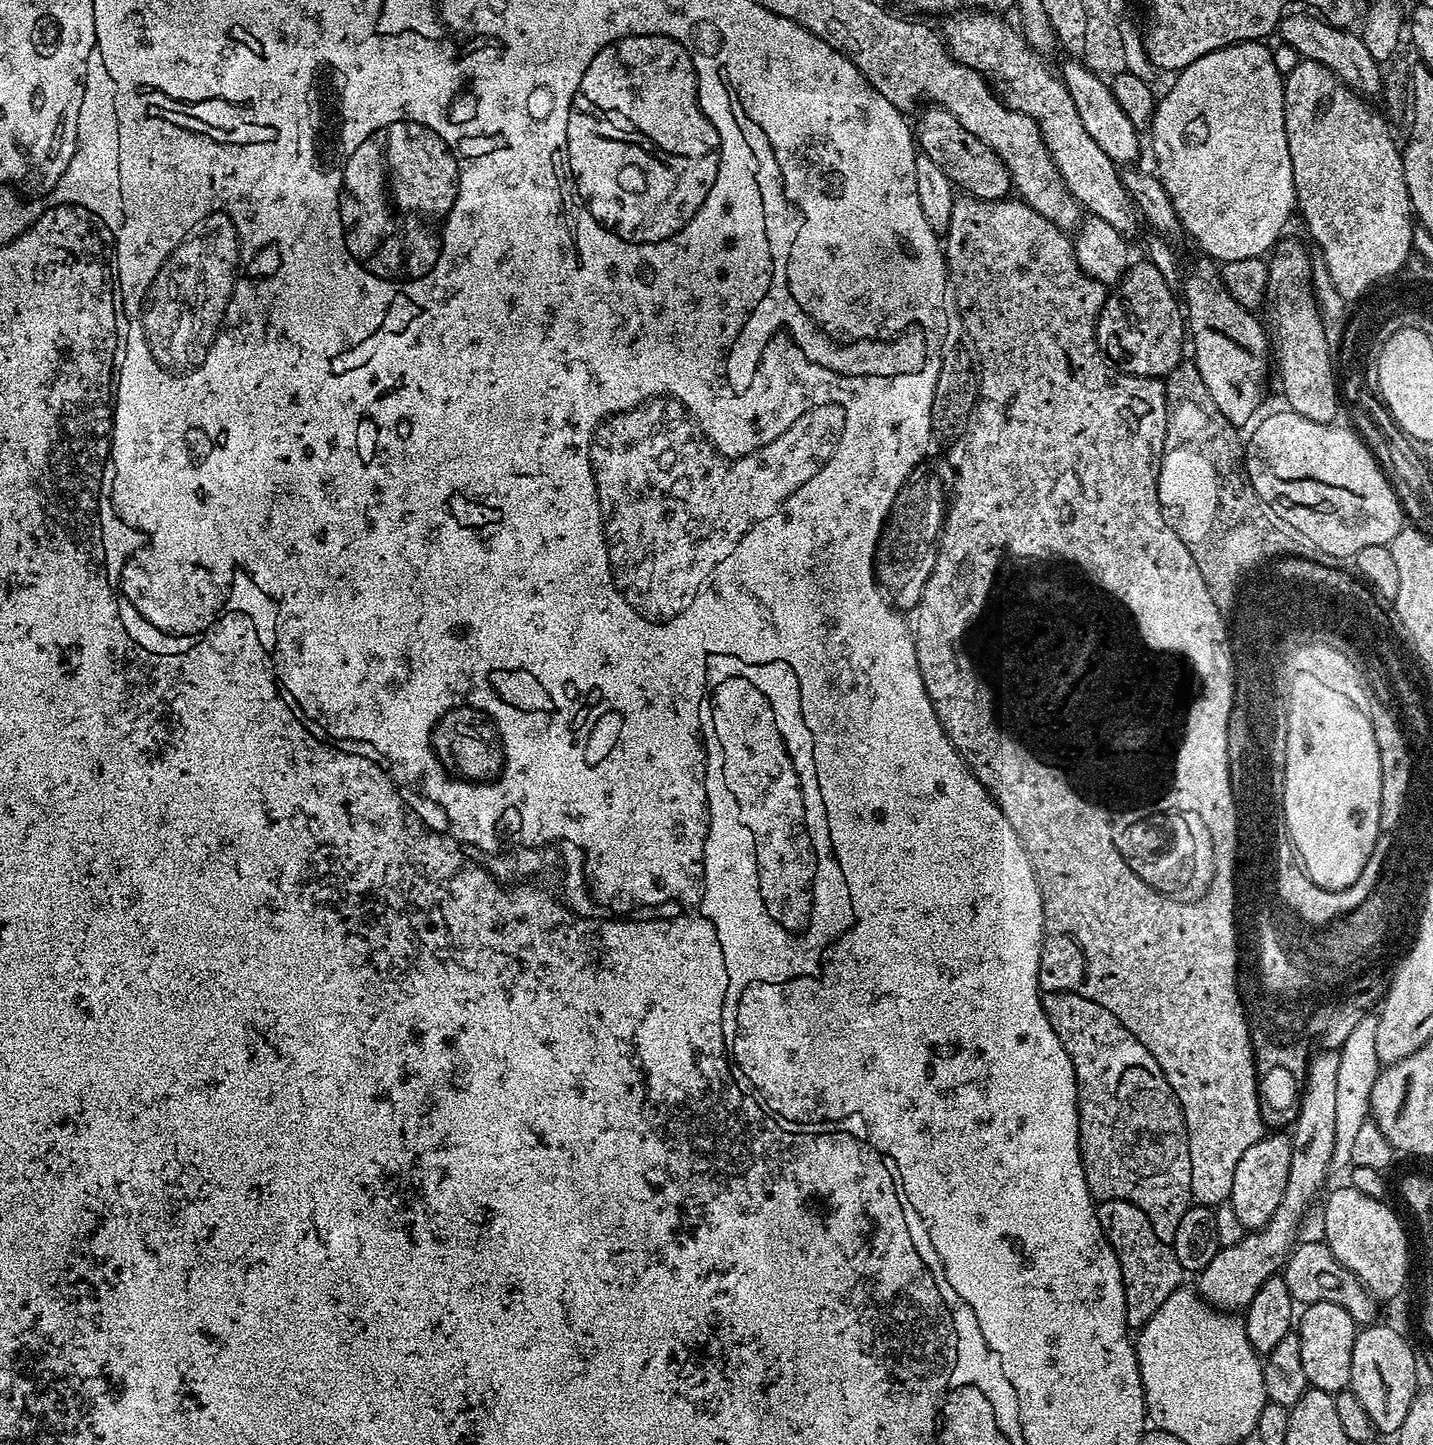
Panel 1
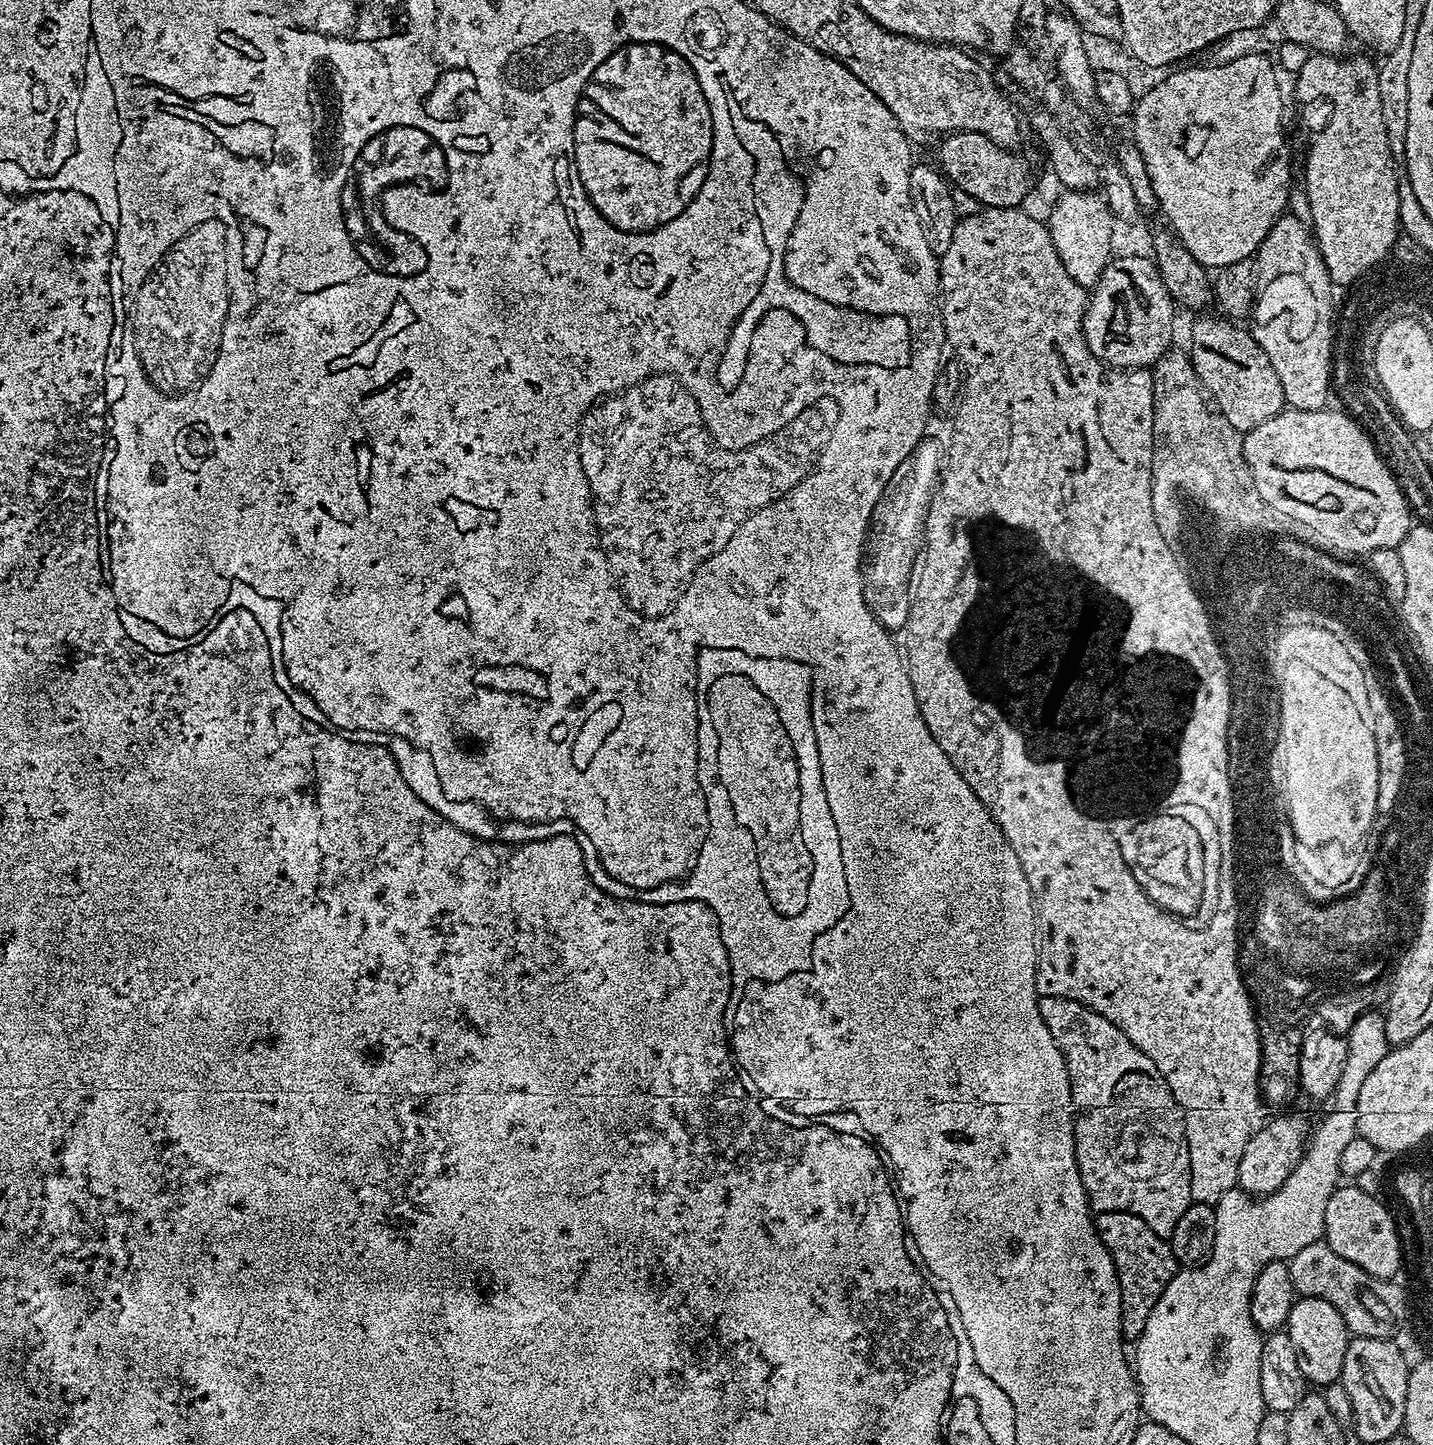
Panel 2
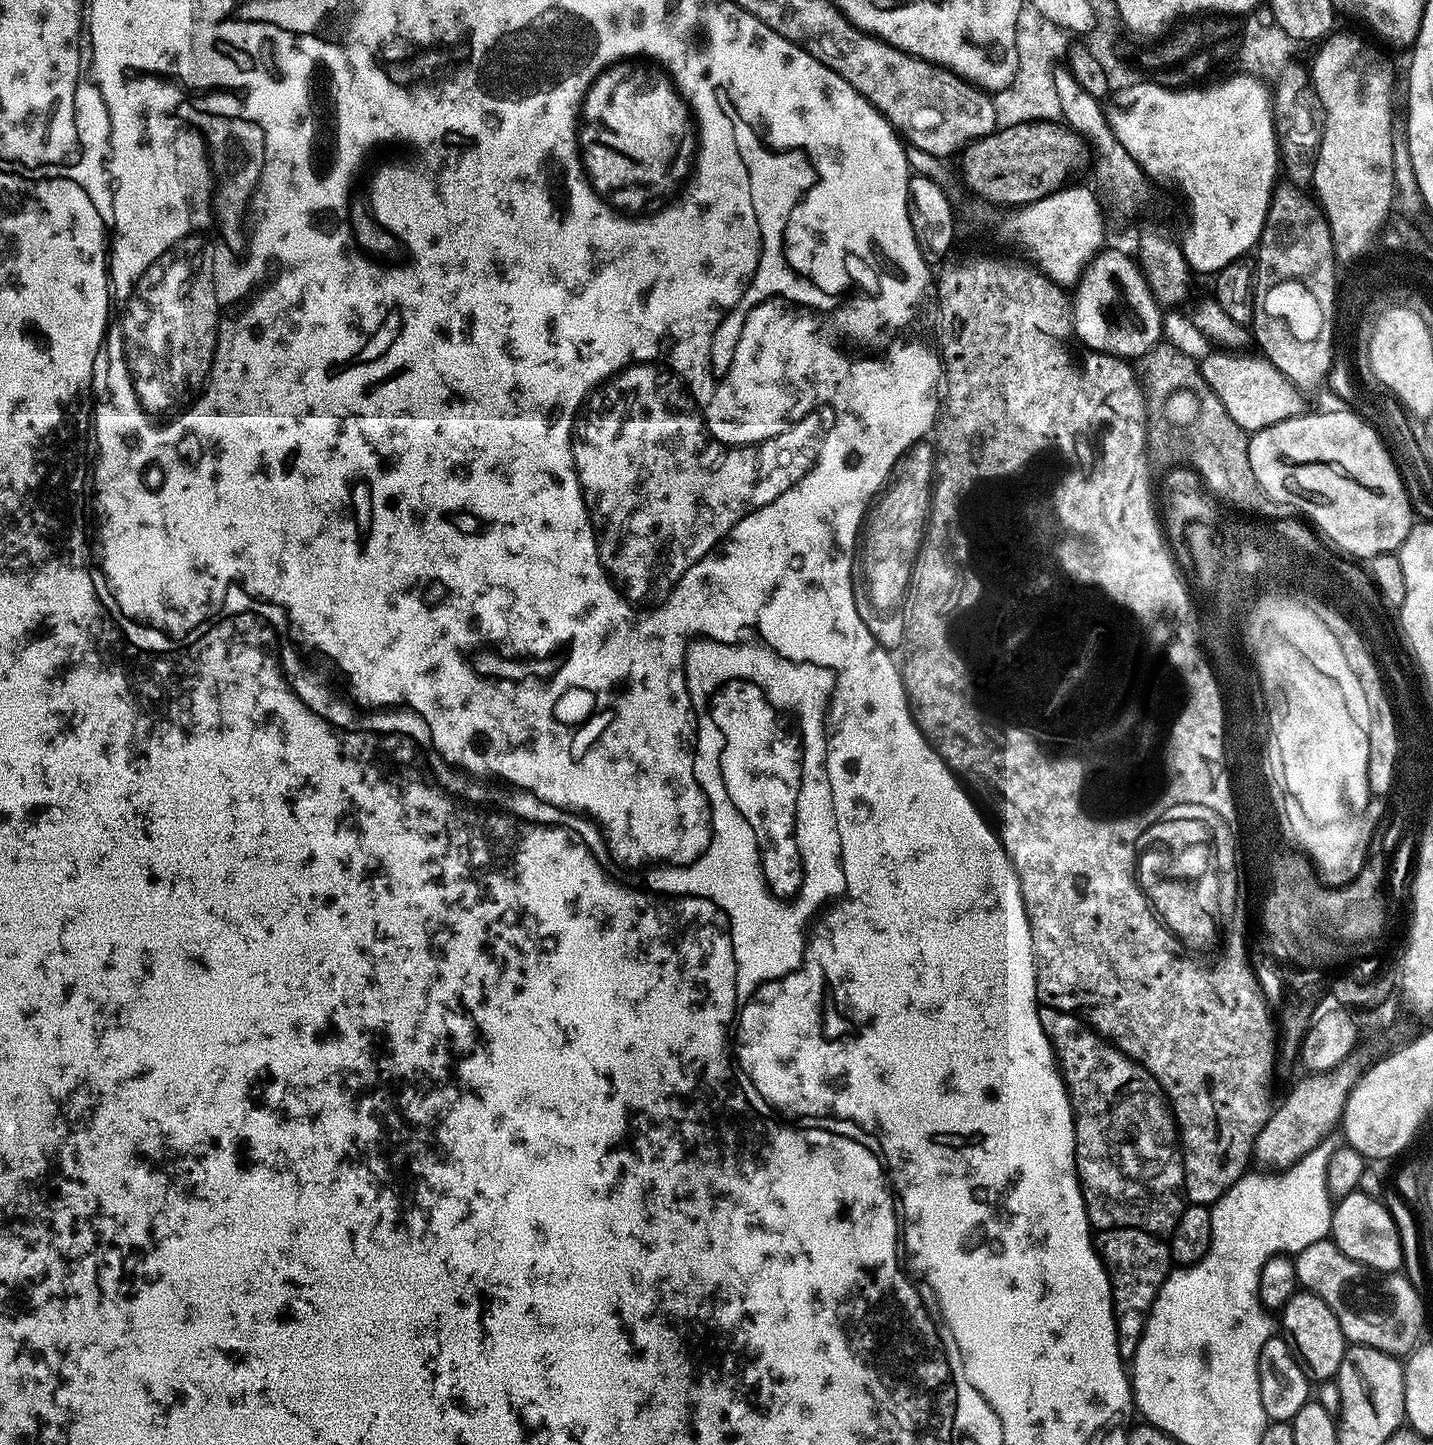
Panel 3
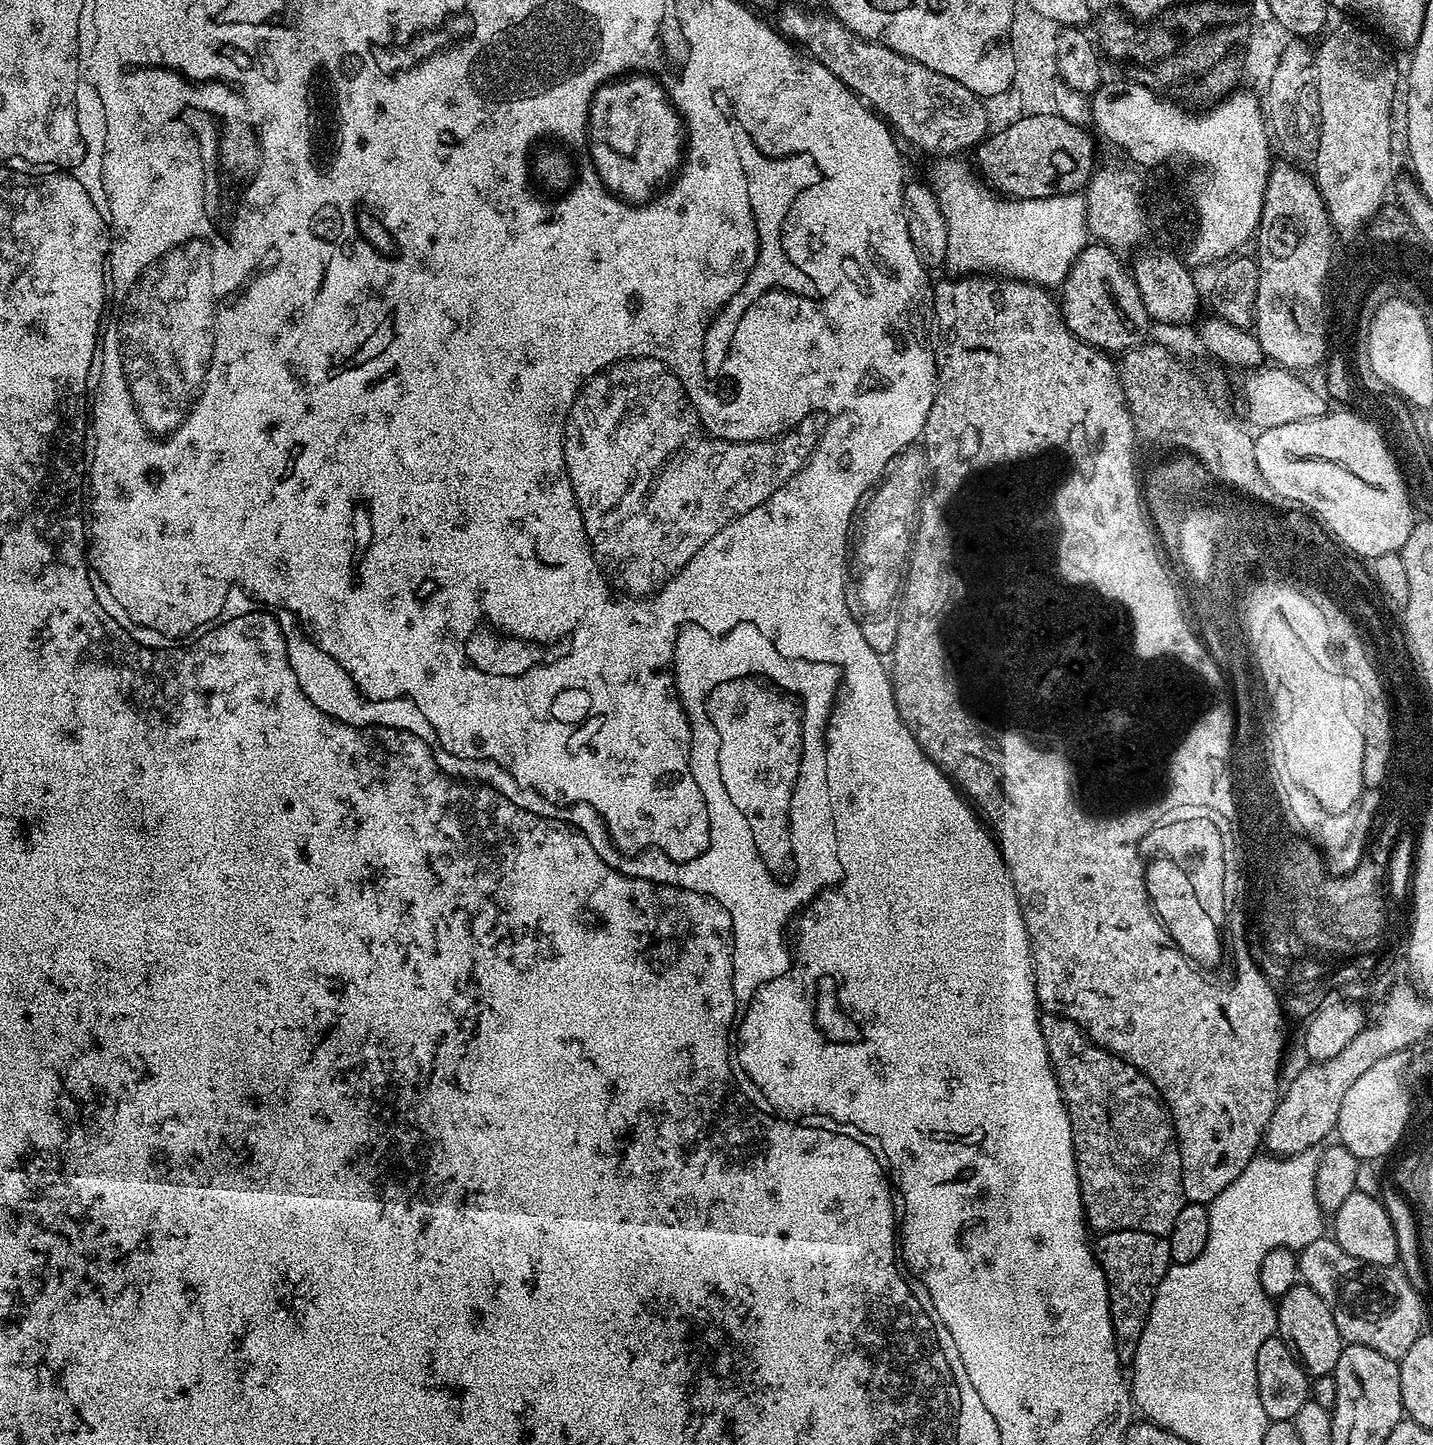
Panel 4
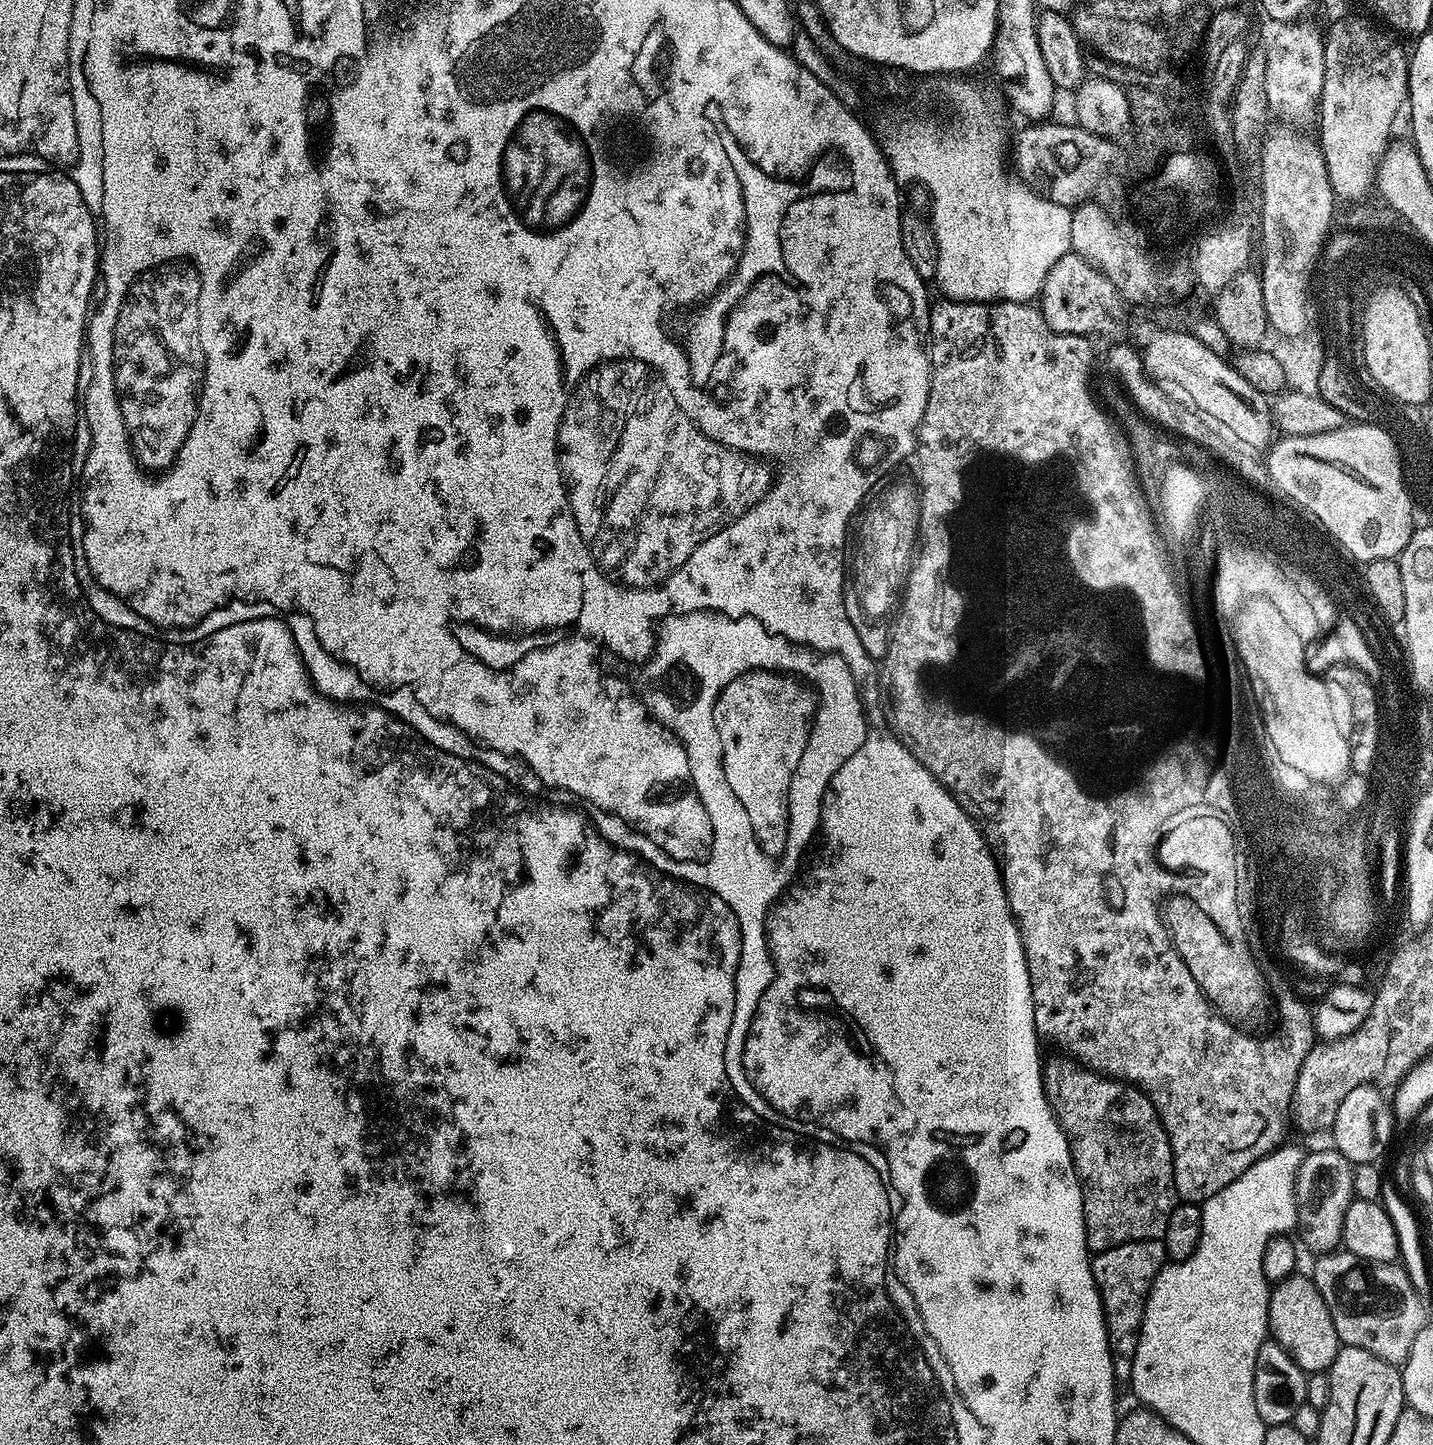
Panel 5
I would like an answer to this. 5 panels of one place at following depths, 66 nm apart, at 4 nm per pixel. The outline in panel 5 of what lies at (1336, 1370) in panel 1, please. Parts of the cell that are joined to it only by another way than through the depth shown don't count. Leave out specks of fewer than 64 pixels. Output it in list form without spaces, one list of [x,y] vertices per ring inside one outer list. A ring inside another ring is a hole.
[[[1293,1274],[1284,1280],[1277,1280],[1271,1285],[1268,1294],[1268,1330],[1271,1339],[1294,1358],[1294,1362],[1306,1373],[1327,1372],[1332,1367],[1334,1358],[1342,1347],[1338,1338],[1338,1330],[1334,1330],[1334,1318],[1330,1318],[1330,1310],[1326,1310],[1326,1302],[1322,1294],[1318,1294],[1318,1286],[1312,1281],[1311,1275]]]

